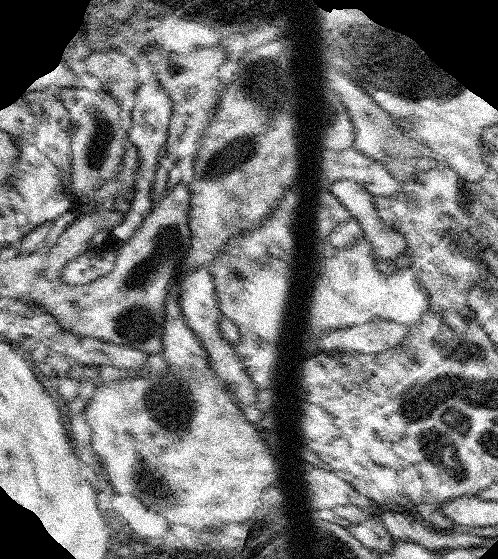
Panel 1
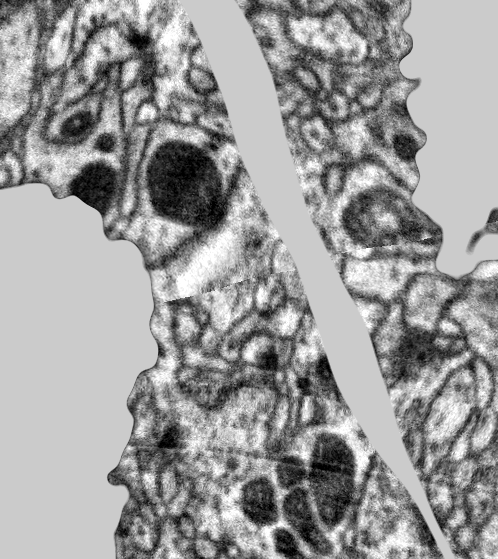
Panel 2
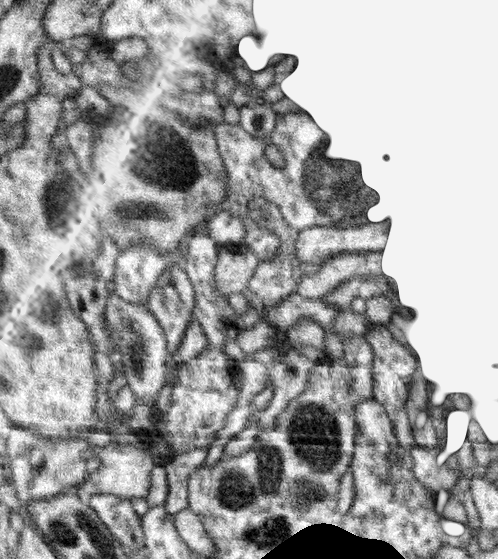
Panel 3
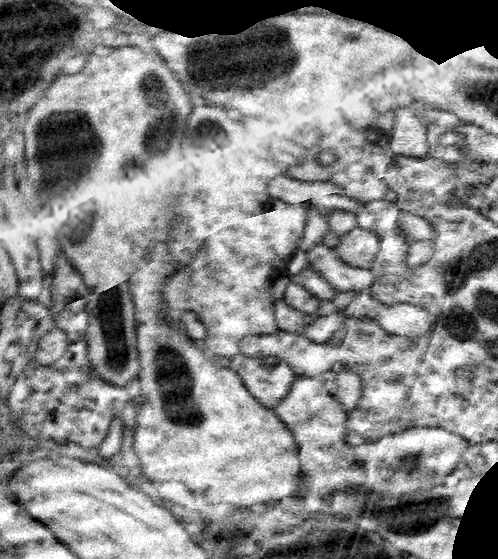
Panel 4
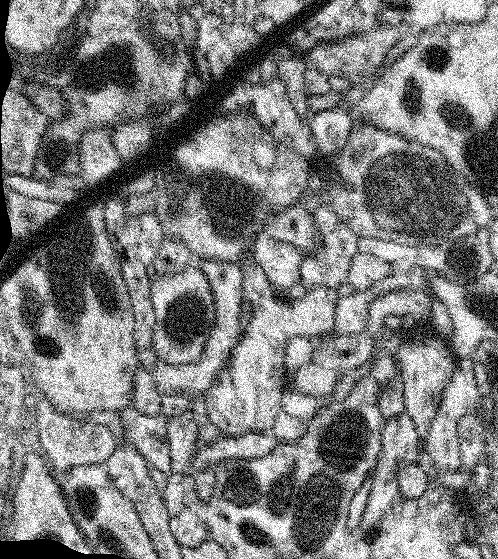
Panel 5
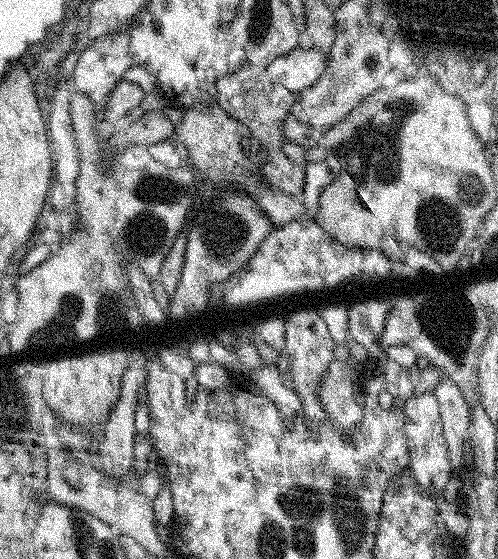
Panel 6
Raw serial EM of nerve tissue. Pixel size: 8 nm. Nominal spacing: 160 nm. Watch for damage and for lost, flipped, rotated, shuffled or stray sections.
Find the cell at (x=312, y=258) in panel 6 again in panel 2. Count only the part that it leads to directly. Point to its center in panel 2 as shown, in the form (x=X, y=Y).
(x=378, y=221)

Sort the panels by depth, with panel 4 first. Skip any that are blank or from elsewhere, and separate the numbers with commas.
4, 1, 6, 2, 3, 5

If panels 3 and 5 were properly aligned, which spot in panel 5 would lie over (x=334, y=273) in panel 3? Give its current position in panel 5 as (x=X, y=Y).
(x=385, y=282)

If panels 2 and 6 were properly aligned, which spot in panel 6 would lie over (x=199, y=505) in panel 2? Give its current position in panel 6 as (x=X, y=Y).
(x=210, y=544)

